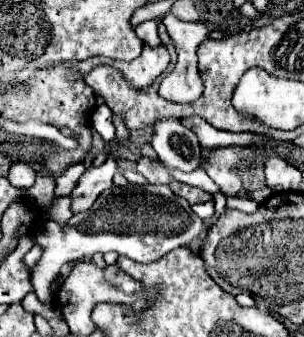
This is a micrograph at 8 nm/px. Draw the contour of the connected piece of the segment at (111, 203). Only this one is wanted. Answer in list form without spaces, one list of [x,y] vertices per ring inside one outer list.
[[[141,185],[141,187],[111,187],[85,213],[73,215],[67,225],[61,229],[55,221],[45,221],[43,229],[37,233],[37,243],[43,247],[39,263],[33,267],[33,287],[39,301],[47,303],[53,297],[49,289],[51,283],[59,277],[63,263],[79,261],[91,257],[93,253],[115,251],[139,263],[151,263],[161,259],[165,253],[177,247],[187,247],[197,239],[209,225],[203,223],[193,211],[183,211],[181,197],[173,197],[173,191],[165,185]]]

